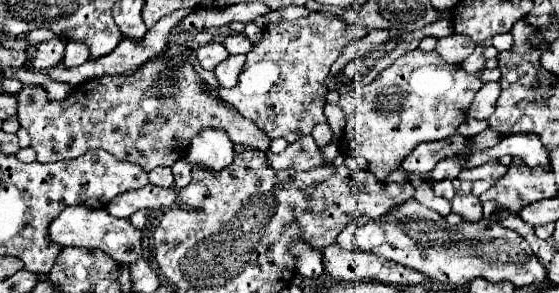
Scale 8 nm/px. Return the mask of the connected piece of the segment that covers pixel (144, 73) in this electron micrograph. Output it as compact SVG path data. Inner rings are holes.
M167 50L147 60L131 76L101 76L75 86L67 100L49 102L41 86L25 86L17 94L19 124L31 134L39 162L77 158L89 148L101 148L117 160L139 164L145 172L157 166L173 166L185 158L189 142L205 128L221 128L233 144L267 152L271 138L233 106L213 96L187 60L189 50L171 56Z

